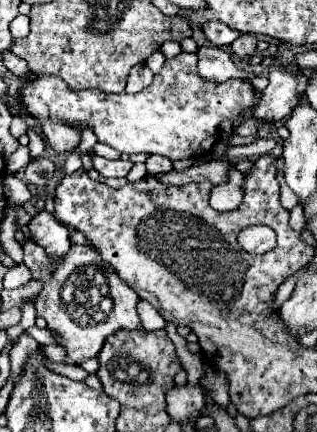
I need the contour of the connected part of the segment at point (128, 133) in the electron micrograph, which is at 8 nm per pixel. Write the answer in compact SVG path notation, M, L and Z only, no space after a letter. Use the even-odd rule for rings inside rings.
M180 52L174 58L168 58L162 66L162 70L154 76L152 84L140 90L138 94L106 94L102 90L70 90L66 82L58 76L38 76L30 72L28 80L20 88L20 106L26 114L38 118L40 124L44 124L48 118L72 124L76 128L92 128L96 134L96 140L102 144L108 144L116 148L120 154L134 154L134 152L146 152L146 154L162 154L170 160L180 158L192 158L196 154L210 154L212 146L220 140L220 124L224 120L238 118L244 110L250 110L258 96L252 92L252 86L244 80L228 80L224 84L206 82L196 74L196 54Z

